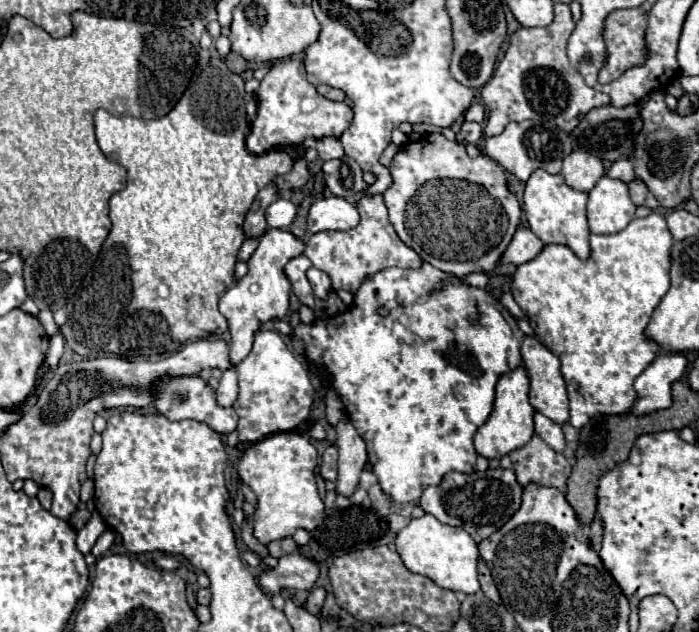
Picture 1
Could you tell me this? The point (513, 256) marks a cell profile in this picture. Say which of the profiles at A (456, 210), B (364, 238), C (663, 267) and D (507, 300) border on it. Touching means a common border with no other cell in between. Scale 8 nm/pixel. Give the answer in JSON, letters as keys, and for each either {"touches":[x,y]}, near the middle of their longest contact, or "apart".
{"A":{"touches":[510,242]},"B":"apart","C":{"touches":[534,258]},"D":"apart"}

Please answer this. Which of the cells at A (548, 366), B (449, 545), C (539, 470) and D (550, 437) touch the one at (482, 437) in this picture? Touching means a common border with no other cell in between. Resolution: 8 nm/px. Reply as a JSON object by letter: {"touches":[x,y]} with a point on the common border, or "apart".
{"A":{"touches":[529,387]},"B":"apart","C":{"touches":[521,445]},"D":{"touches":[533,422]}}

